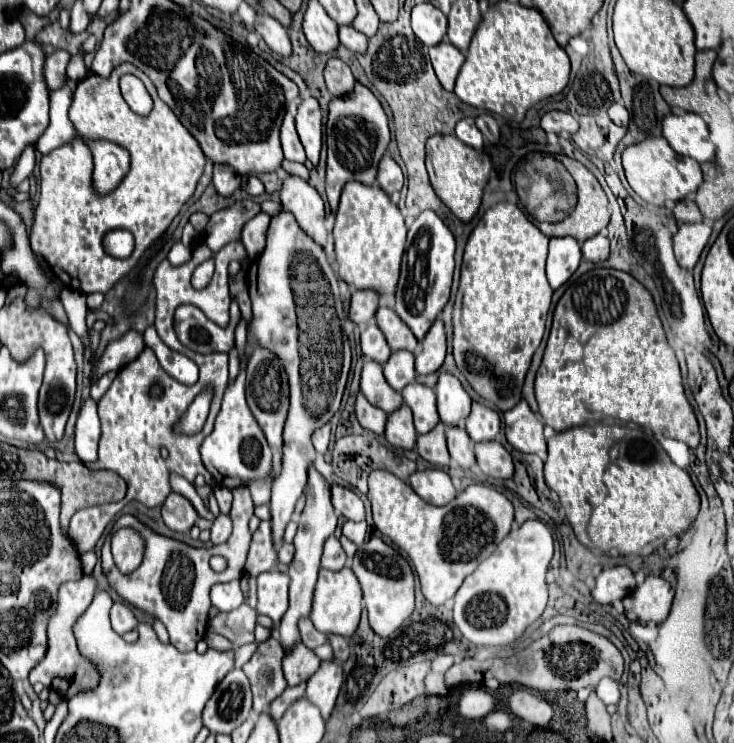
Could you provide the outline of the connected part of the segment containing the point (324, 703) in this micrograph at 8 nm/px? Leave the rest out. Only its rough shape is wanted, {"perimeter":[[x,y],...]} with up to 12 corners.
{"perimeter":[[321,661],[307,695],[327,719],[343,683],[341,663]]}

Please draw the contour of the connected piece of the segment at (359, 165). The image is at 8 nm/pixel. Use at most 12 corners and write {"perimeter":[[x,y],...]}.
{"perimeter":[[361,83],[331,99],[327,201],[345,183],[373,185],[391,133]]}

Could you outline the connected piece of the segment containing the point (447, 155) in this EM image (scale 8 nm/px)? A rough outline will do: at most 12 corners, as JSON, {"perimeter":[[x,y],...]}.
{"perimeter":[[433,135],[433,189],[461,221],[477,213],[489,155]]}

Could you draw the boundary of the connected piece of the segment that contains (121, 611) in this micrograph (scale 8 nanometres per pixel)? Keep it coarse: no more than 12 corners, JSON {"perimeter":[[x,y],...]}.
{"perimeter":[[125,603],[111,607],[111,627],[117,635],[137,629],[137,619]]}

